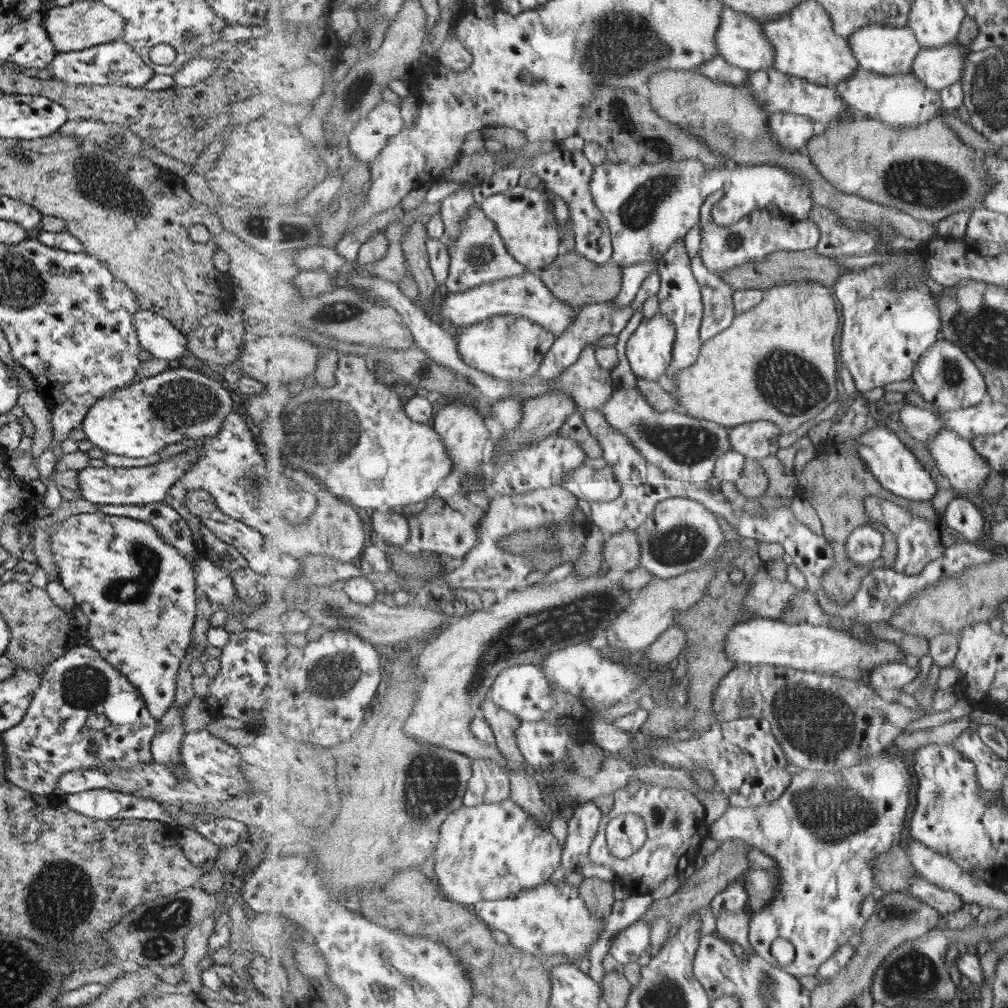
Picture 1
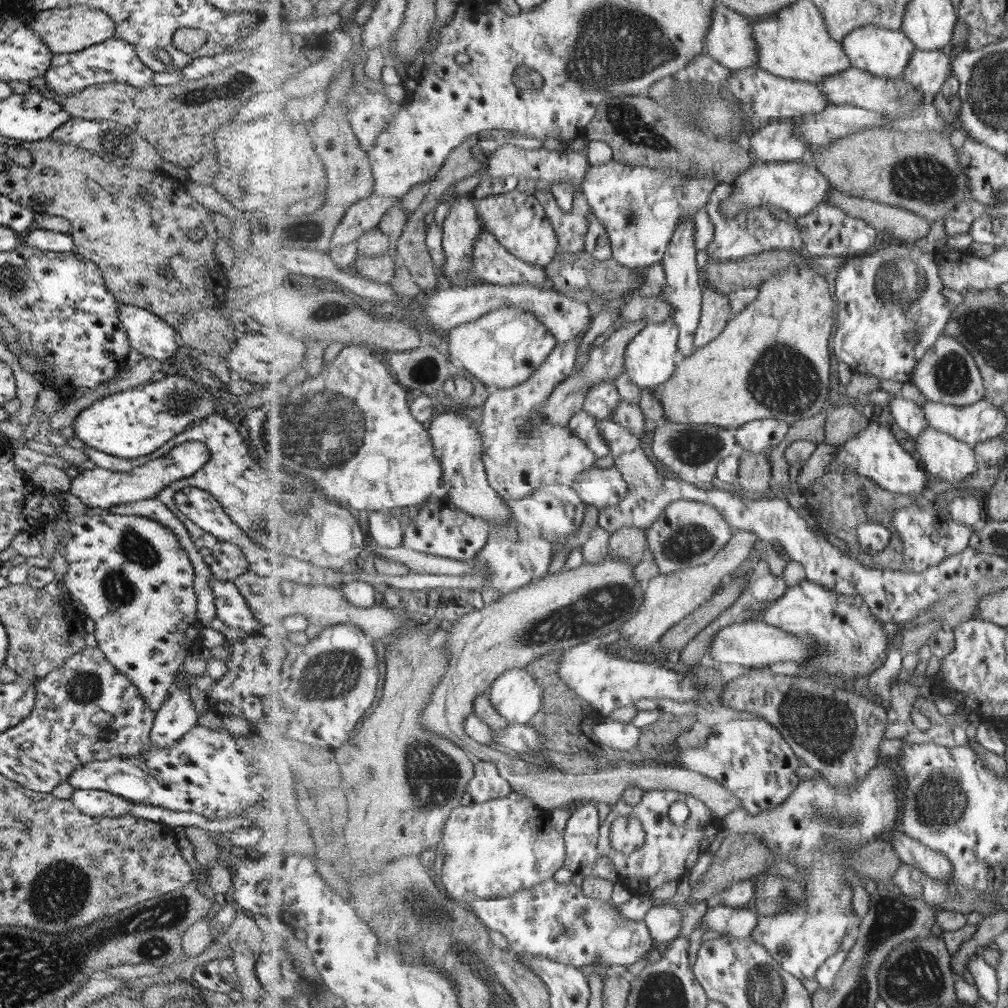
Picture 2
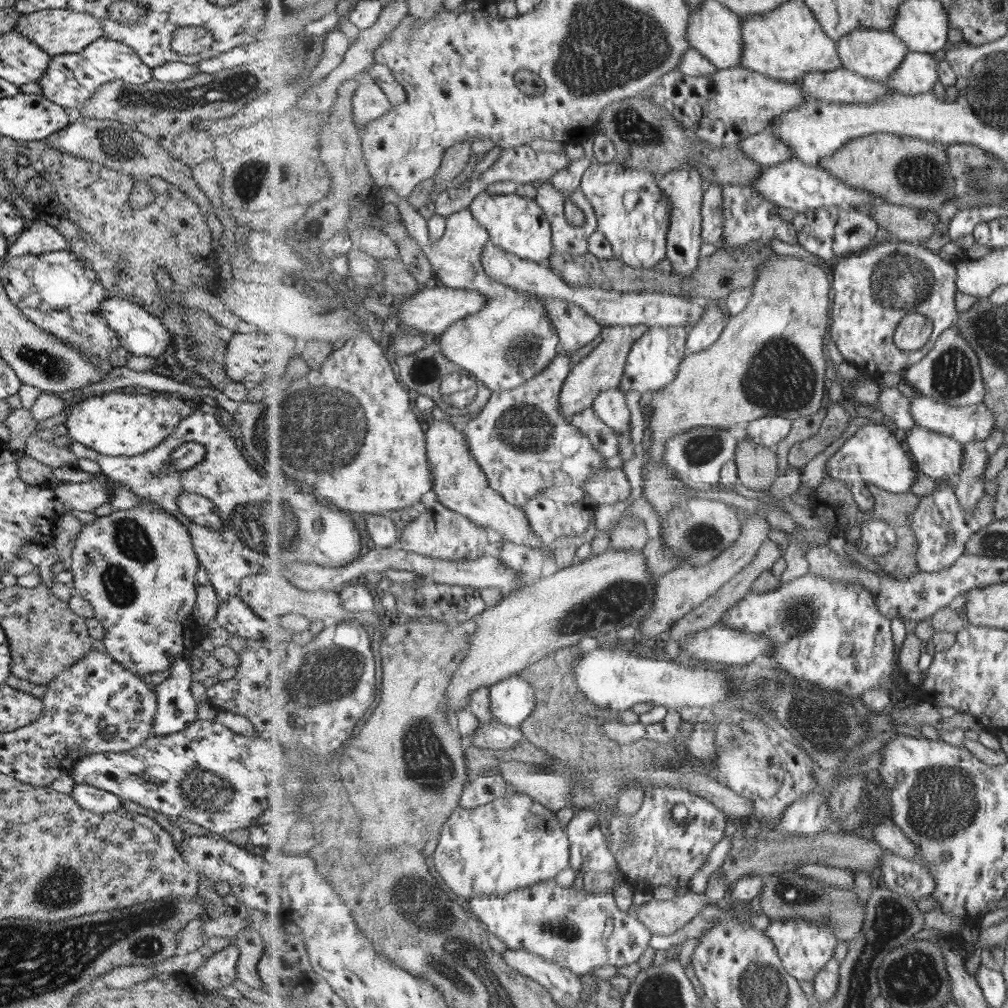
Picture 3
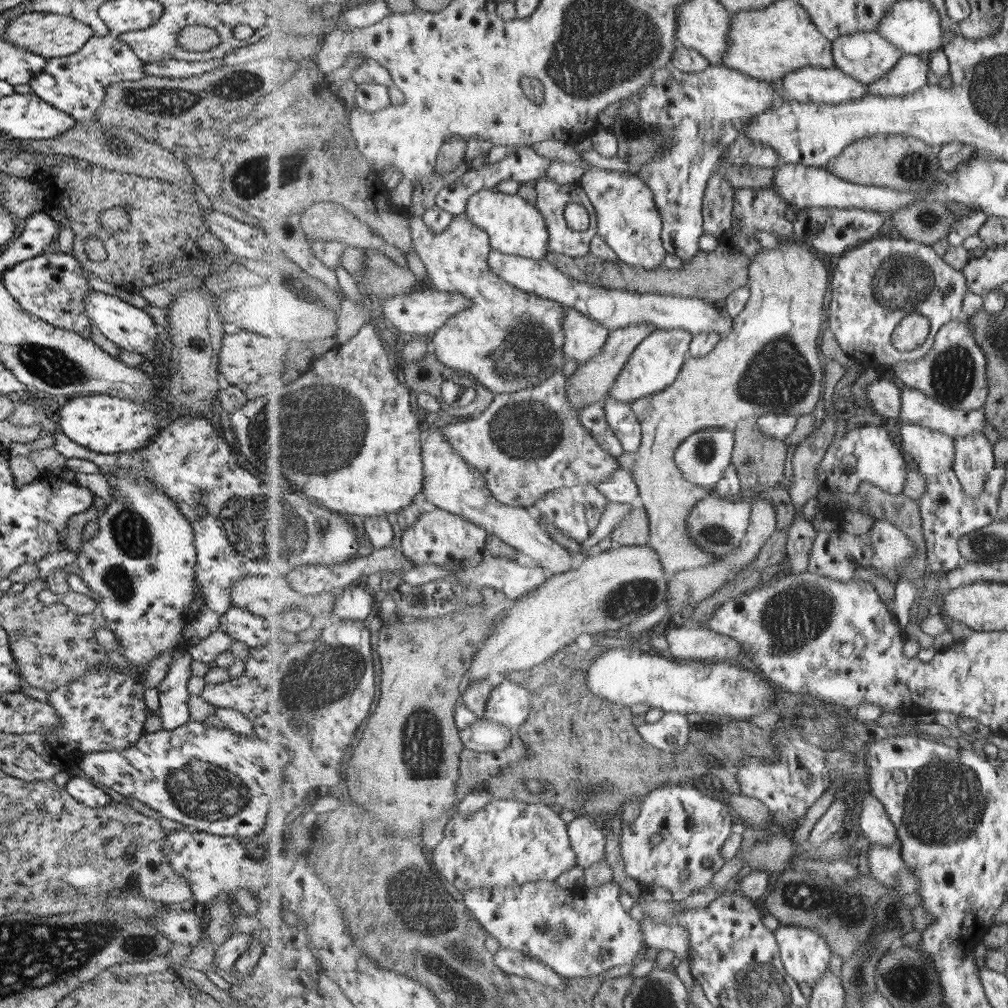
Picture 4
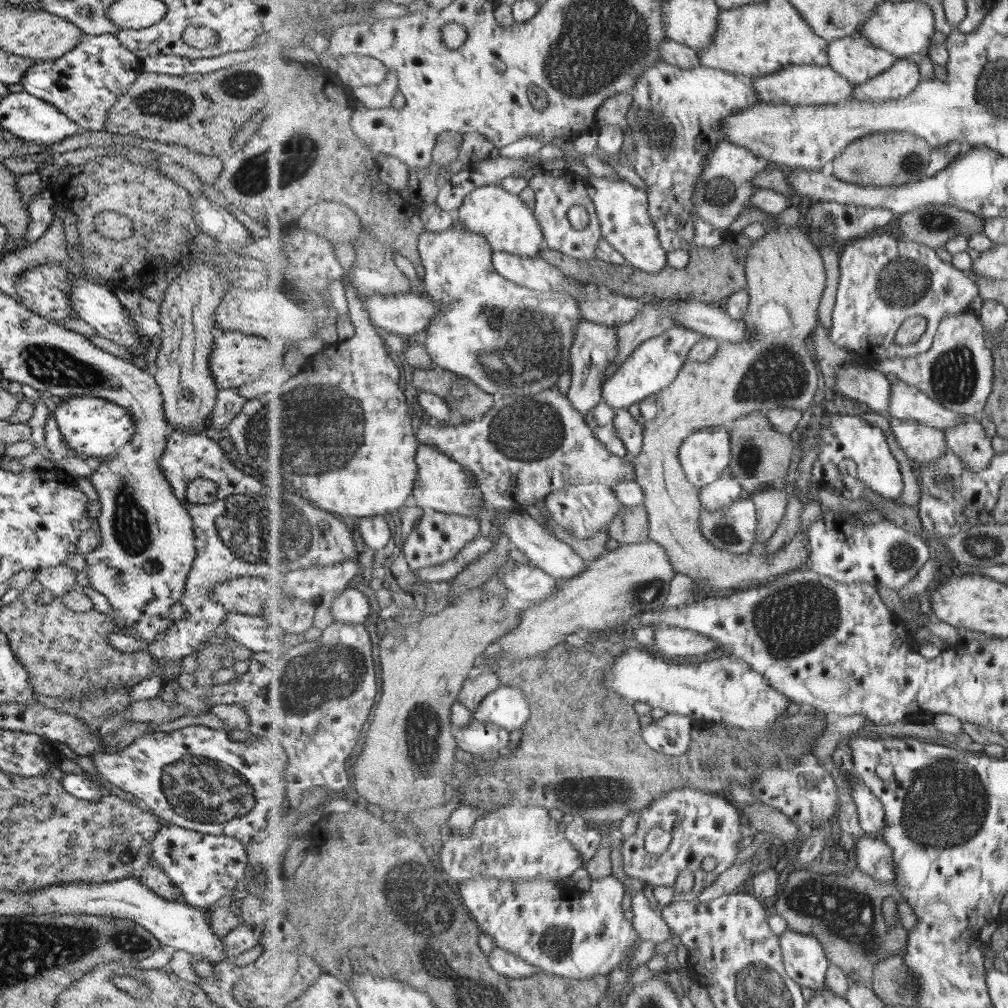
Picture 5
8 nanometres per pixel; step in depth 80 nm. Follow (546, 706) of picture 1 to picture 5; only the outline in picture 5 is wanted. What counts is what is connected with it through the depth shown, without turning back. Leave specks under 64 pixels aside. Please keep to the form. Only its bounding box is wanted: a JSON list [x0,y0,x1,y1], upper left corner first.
[474,682,529,732]

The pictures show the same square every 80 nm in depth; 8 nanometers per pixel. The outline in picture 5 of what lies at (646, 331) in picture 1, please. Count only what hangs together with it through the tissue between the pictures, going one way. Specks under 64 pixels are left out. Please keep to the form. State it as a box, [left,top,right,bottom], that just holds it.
[602,326,706,410]

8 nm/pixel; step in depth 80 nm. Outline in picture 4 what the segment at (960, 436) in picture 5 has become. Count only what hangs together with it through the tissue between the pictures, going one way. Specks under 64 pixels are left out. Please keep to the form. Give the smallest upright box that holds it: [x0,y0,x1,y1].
[954,434,995,497]

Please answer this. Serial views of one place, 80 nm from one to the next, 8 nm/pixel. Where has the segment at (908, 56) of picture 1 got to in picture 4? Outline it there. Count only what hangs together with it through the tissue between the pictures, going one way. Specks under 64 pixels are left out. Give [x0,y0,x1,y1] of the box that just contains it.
[833,30,903,85]

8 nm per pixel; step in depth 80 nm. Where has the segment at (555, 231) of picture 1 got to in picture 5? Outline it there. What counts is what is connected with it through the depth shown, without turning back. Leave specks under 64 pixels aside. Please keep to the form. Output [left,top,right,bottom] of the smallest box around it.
[454,183,546,257]

